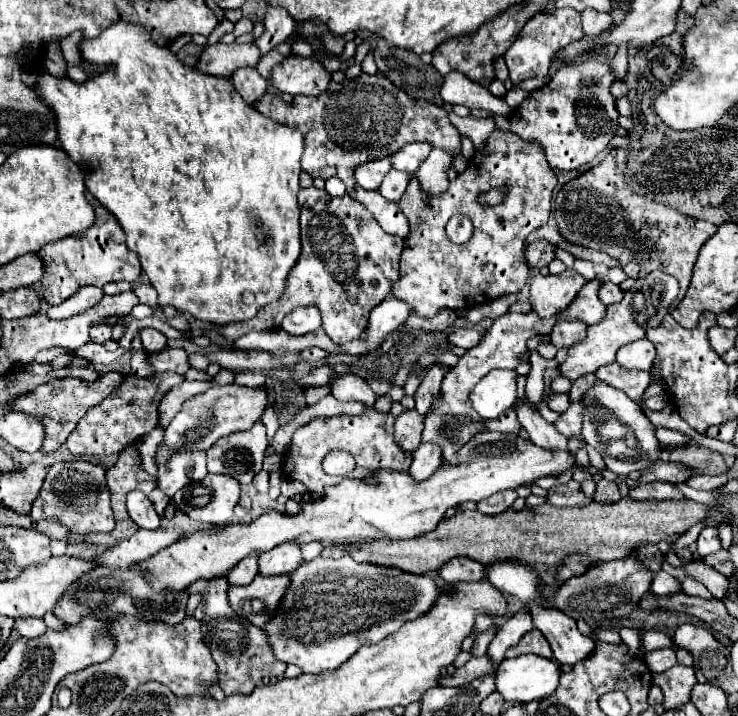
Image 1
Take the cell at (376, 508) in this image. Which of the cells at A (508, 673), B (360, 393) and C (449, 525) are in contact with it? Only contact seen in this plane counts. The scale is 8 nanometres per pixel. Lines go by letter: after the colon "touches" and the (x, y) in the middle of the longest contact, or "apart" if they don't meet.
A: apart
B: apart
C: touches (397, 538)

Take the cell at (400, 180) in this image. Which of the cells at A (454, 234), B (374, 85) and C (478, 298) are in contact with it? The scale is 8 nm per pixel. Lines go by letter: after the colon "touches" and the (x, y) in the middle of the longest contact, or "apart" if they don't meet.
A: apart
B: touches (385, 197)
C: touches (406, 188)

